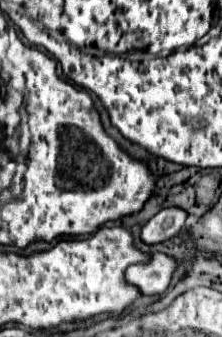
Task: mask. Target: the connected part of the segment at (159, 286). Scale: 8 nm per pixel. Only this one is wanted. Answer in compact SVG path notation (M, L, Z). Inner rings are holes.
M153 253L149 263L137 263L127 269L127 281L137 285L143 295L163 295L177 269L179 261L175 257Z

